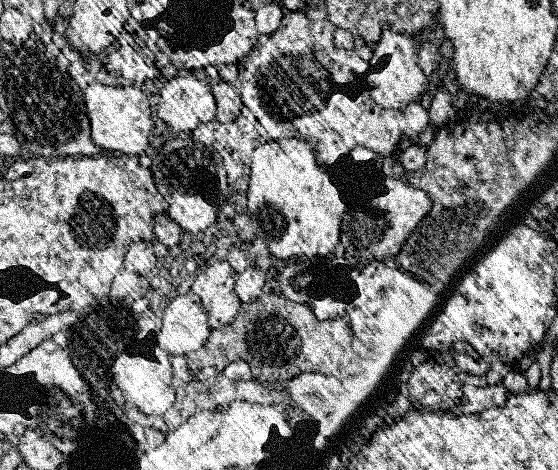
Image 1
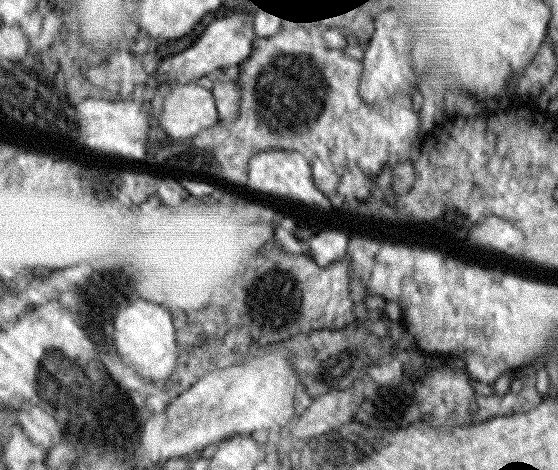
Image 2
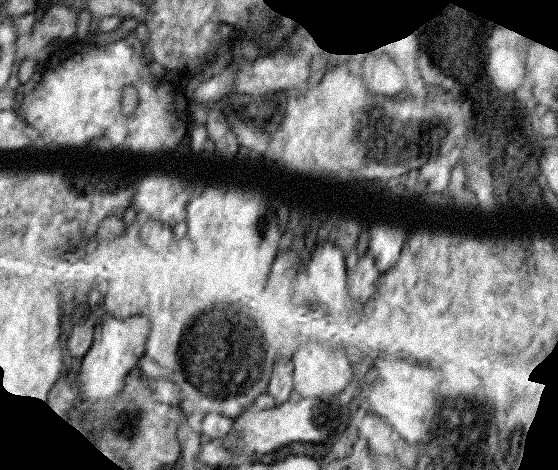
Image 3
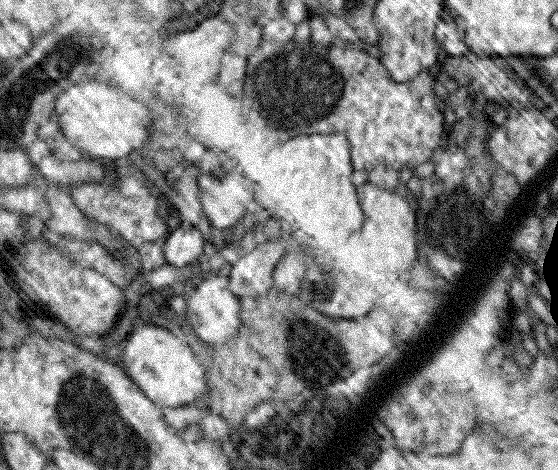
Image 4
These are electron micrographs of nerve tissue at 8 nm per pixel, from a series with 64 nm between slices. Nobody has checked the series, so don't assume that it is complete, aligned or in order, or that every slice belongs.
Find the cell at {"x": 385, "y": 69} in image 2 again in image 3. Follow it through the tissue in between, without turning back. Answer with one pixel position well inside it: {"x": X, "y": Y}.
{"x": 101, "y": 372}

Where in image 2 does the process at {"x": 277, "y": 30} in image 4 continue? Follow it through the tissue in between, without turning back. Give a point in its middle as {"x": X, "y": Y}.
{"x": 266, "y": 22}

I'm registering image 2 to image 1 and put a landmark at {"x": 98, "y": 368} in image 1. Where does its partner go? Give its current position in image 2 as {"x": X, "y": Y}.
{"x": 99, "y": 329}

